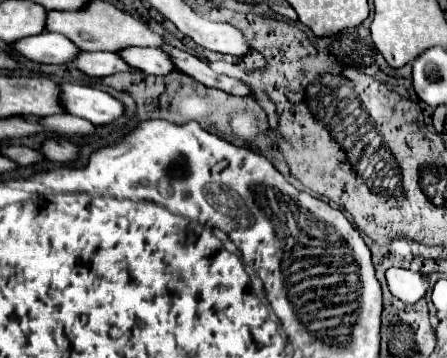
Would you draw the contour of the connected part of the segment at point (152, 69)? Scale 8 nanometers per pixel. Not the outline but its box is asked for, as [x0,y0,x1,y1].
[116,46,174,76]

